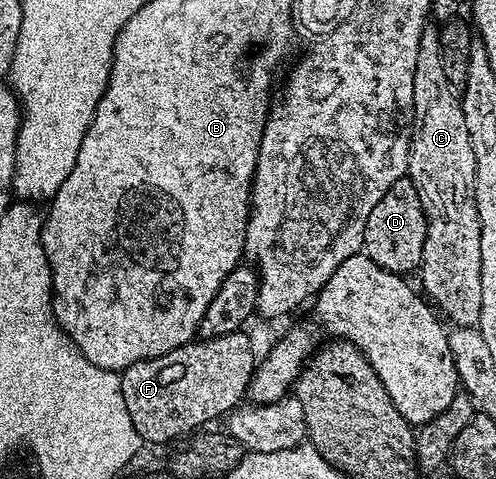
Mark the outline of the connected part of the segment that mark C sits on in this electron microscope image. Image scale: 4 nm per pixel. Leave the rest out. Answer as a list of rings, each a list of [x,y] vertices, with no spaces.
[[[434,23],[427,24],[422,32],[420,52],[416,54],[416,75],[412,78],[414,123],[410,131],[408,176],[420,195],[426,216],[421,288],[447,322],[454,321],[450,323],[458,327],[474,327],[480,319],[480,219],[474,186],[476,155],[472,155],[472,139],[468,139],[459,90],[444,76],[439,32],[439,26]]]

